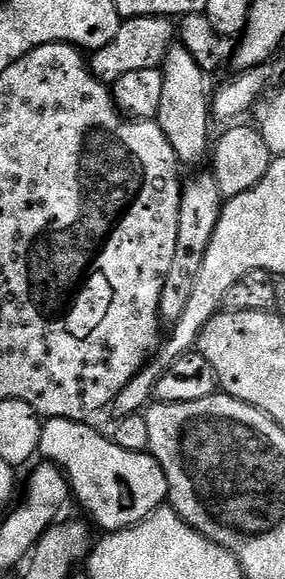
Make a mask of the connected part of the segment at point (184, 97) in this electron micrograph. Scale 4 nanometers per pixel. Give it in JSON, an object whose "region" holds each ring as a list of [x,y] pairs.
{"region":[[[180,43],[170,46],[161,71],[164,95],[160,95],[160,111],[156,118],[158,126],[164,131],[168,143],[172,143],[172,151],[176,151],[183,166],[198,165],[205,157],[207,160],[208,150],[212,145],[212,93],[211,90],[206,90],[208,74],[196,67],[192,55],[188,55],[188,51]]]}

